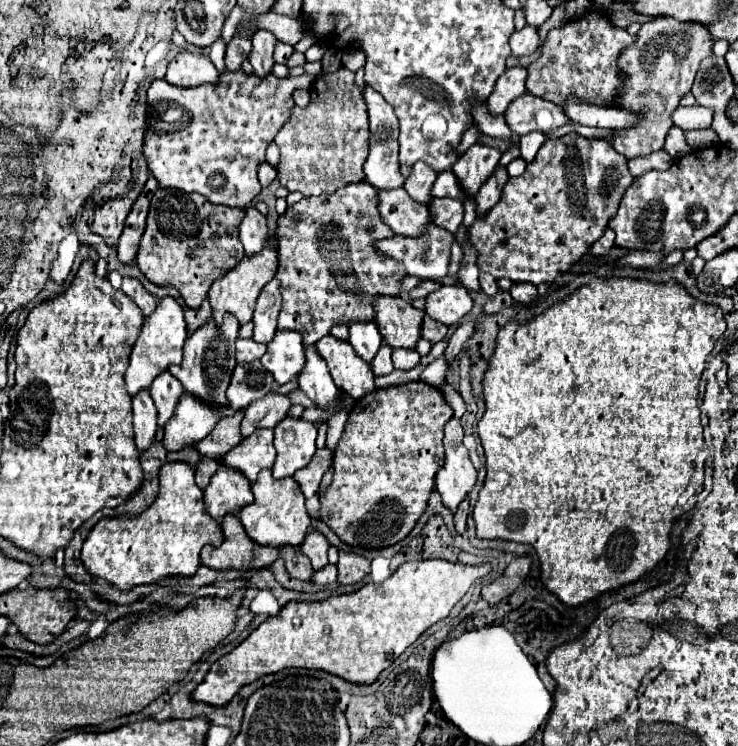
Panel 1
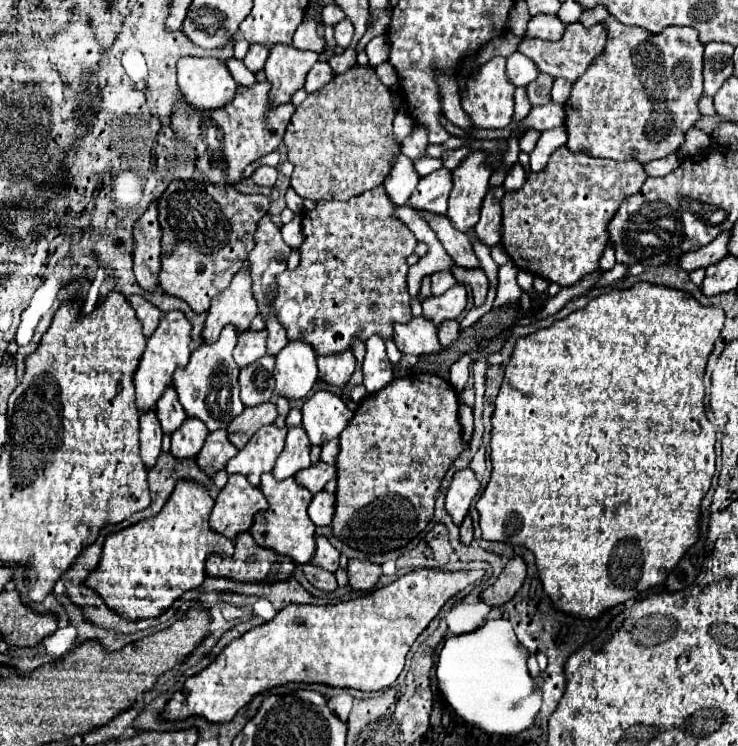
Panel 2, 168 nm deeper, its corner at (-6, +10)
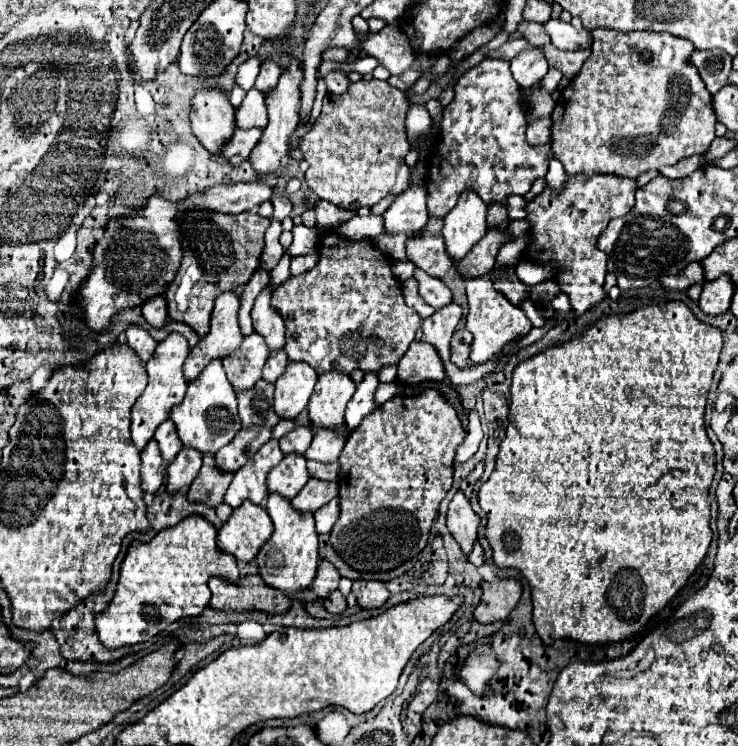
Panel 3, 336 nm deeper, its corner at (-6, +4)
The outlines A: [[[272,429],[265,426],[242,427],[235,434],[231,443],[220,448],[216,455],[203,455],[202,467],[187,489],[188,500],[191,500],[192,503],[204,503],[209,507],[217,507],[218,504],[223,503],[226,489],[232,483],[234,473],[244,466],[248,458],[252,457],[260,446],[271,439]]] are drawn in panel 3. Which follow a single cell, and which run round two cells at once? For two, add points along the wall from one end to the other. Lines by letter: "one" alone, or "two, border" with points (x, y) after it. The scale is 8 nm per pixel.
A: two, border (215, 455), (215, 463), (222, 469), (233, 473)

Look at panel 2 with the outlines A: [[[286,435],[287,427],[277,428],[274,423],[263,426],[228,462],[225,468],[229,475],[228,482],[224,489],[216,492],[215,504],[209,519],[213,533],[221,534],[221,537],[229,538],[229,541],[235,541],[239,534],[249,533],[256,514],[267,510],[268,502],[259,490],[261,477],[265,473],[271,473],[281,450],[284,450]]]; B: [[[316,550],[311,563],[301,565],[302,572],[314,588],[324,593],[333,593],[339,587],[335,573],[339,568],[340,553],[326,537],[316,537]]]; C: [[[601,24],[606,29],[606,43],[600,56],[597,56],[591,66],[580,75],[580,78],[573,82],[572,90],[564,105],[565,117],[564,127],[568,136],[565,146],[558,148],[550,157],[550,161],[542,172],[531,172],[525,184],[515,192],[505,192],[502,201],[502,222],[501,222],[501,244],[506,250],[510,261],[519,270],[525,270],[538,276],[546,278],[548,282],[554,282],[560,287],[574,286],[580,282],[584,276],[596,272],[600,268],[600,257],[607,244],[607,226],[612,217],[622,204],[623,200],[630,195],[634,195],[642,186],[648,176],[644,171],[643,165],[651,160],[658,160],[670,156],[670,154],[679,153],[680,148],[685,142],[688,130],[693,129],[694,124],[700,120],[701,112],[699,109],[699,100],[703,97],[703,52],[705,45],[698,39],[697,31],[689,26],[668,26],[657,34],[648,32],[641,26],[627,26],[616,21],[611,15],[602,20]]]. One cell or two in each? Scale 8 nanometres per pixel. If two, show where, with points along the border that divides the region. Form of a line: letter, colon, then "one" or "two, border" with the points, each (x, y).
A: two, border (229, 475), (231, 473), (240, 473), (252, 485), (258, 488)
B: two, border (311, 563), (317, 568), (326, 569), (334, 574)
C: two, border (566, 145), (571, 152), (622, 161), (631, 159), (642, 165)

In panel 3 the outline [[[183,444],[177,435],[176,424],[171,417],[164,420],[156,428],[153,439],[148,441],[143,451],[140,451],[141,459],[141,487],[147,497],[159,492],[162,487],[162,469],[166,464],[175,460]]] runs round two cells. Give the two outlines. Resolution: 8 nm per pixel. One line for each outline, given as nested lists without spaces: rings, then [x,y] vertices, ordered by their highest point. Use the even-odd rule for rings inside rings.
[[[171,417],[164,420],[159,428],[156,428],[153,440],[156,440],[163,462],[166,464],[172,463],[172,460],[175,460],[176,455],[183,448],[180,437],[177,435],[176,424],[173,424]]]
[[[150,439],[143,451],[139,452],[141,459],[141,487],[147,497],[159,492],[162,487],[163,462],[160,448],[156,440]]]

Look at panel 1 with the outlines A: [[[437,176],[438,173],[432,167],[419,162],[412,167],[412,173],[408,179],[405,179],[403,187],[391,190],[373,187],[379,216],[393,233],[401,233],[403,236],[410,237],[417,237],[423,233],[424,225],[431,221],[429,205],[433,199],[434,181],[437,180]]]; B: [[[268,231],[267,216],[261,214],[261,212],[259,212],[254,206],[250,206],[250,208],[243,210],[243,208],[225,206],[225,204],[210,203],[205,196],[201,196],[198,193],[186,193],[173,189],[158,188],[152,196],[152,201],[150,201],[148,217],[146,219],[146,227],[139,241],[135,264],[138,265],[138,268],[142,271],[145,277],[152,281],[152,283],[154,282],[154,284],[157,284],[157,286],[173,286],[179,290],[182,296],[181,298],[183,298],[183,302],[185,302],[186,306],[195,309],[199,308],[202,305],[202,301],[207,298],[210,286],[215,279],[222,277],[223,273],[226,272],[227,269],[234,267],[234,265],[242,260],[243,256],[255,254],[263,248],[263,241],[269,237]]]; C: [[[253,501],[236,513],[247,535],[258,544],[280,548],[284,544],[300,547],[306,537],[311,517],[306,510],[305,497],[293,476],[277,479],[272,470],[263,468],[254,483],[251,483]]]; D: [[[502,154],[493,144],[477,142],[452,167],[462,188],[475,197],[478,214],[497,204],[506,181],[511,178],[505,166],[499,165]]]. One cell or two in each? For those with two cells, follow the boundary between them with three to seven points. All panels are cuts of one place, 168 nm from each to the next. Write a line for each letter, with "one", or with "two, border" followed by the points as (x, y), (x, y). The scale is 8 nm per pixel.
A: two, border (402, 187), (415, 201), (428, 205)
B: two, border (244, 210), (238, 225), (238, 239), (245, 254)
C: one
D: two, border (499, 165), (481, 183), (474, 194), (475, 196)

